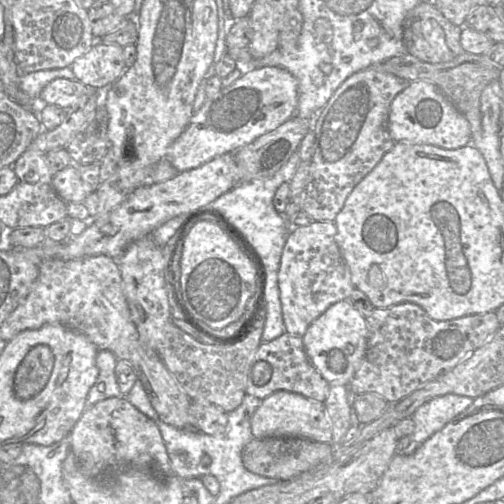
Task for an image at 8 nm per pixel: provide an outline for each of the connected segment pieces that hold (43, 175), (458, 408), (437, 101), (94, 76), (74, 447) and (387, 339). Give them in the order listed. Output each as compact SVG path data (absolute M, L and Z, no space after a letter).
M27 149L18 158L13 169L19 181L28 183L51 183L54 176L47 154L32 149Z
M448 393L418 407L411 416L415 423L415 430L410 435L411 443L399 454L413 454L430 436L468 408L473 400L468 396Z
M428 80L412 81L392 101L388 129L395 142L433 145L458 149L471 144L472 134L467 118Z
M101 41L70 66L76 80L95 89L108 89L125 71L123 48Z
M125 396L107 398L87 407L69 436L70 451L82 472L91 478L111 478L125 469L153 469L162 477L176 476L157 425Z
M412 302L374 308L366 323L366 352L349 382L349 389L355 394L378 394L389 403L398 402L455 367L484 345L501 326L495 311L441 321L432 319Z

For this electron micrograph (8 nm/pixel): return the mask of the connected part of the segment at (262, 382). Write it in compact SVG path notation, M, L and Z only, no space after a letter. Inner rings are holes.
M287 332L269 343L261 343L247 371L246 394L263 400L280 390L300 394L308 399L323 403L330 390L328 381L322 377L308 359L302 337L293 336Z

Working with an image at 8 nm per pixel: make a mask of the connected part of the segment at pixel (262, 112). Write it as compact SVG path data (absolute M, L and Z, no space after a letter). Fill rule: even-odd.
M274 66L250 67L233 84L221 88L214 96L207 97L202 107L193 113L186 129L170 146L166 157L180 173L197 168L220 155L234 153L293 117L298 104L298 95L296 78L284 68Z

